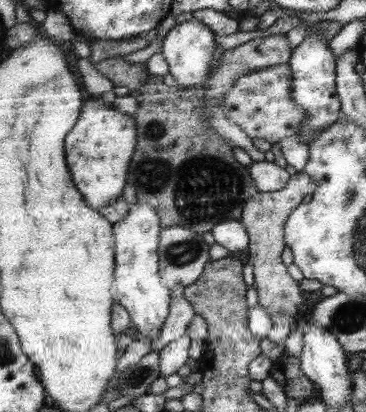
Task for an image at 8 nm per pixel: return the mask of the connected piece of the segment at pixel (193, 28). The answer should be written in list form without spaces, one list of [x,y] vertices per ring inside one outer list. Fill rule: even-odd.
[[[193,17],[169,29],[162,40],[160,53],[168,64],[170,75],[178,86],[195,87],[203,83],[207,76],[214,49],[214,33],[202,21],[196,21]]]

